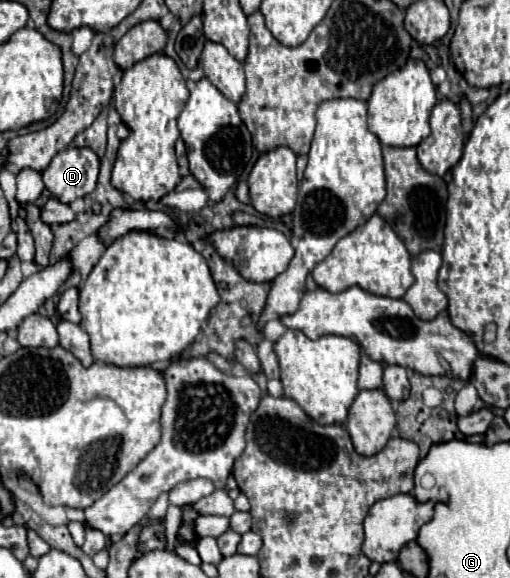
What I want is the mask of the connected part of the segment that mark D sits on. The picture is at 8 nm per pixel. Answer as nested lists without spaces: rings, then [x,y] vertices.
[[[67,148],[41,172],[45,188],[63,204],[71,204],[95,190],[99,158],[91,148]]]

